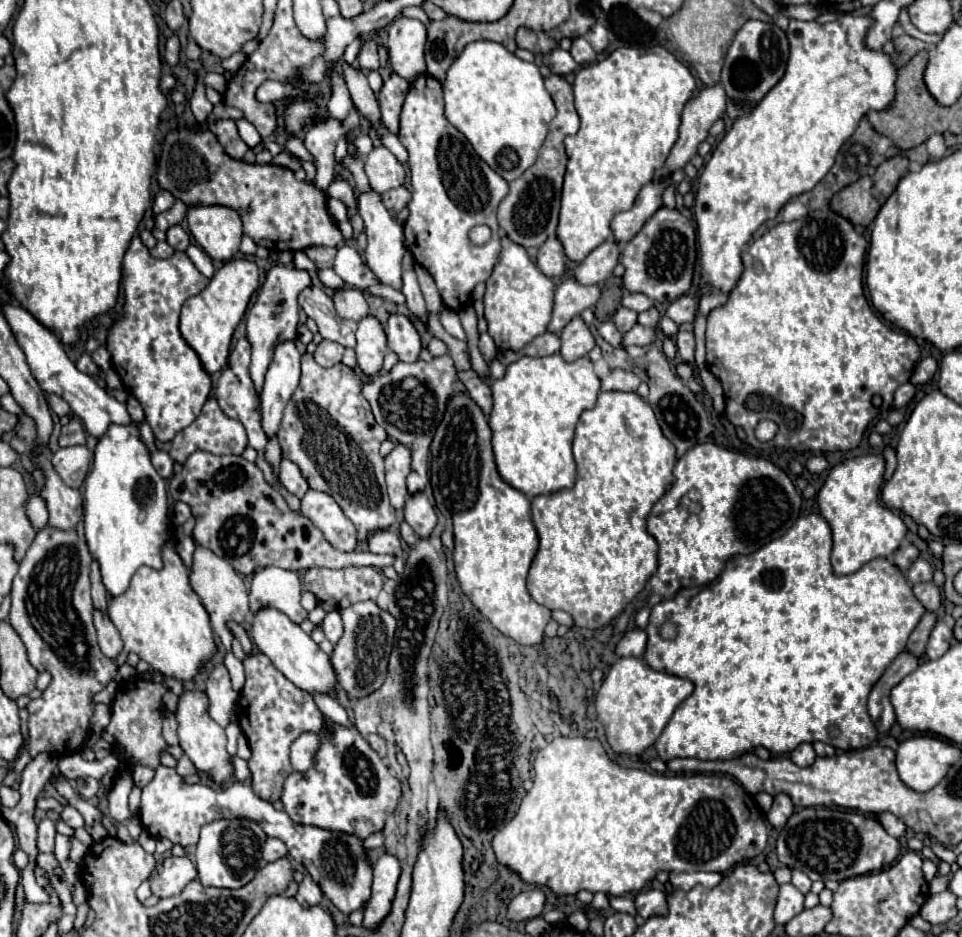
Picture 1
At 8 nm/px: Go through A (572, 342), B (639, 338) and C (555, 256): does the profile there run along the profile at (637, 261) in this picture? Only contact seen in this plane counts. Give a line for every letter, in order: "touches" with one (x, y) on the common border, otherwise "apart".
A: apart
B: apart
C: apart

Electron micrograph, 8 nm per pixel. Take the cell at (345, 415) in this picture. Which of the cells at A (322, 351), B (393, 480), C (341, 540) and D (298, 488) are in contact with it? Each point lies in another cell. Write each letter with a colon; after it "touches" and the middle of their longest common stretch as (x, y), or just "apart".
A: touches (322, 365)
B: touches (386, 487)
C: touches (340, 509)
D: touches (299, 469)

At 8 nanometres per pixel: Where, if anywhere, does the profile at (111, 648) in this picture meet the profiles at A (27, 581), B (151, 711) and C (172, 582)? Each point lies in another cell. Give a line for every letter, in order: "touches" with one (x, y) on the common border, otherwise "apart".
A: touches (97, 639)
B: apart
C: touches (114, 625)

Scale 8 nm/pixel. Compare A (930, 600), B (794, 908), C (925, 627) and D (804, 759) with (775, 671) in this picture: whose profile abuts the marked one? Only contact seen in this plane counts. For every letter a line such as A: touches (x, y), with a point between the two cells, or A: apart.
A: touches (917, 599)
B: apart
C: touches (912, 631)
D: touches (798, 745)

